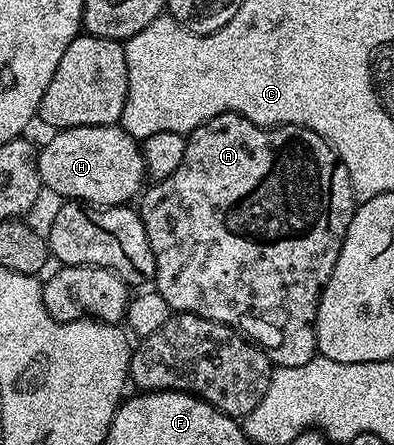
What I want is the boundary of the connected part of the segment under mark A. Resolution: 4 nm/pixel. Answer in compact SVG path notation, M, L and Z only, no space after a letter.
M226 112L205 121L189 133L185 146L185 158L181 158L181 166L177 166L177 170L173 170L169 178L152 183L142 193L142 200L141 215L145 234L149 238L149 246L155 255L153 284L161 294L161 298L165 298L168 309L176 313L188 312L201 318L209 318L213 322L221 322L235 329L236 332L247 337L252 344L257 344L264 349L272 365L281 368L305 366L305 362L309 362L317 355L315 315L319 309L319 295L323 293L323 288L329 282L329 274L333 274L337 254L341 254L341 246L345 242L349 222L357 207L357 197L349 182L349 170L345 170L339 155L327 143L326 138L296 124L285 124L278 128L262 128L249 122L249 118L237 112Z

